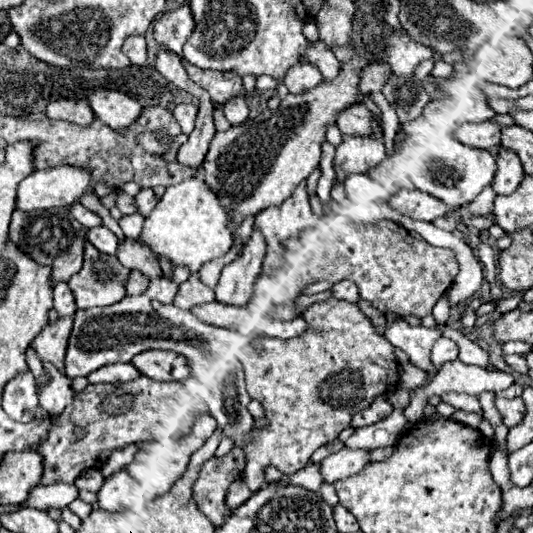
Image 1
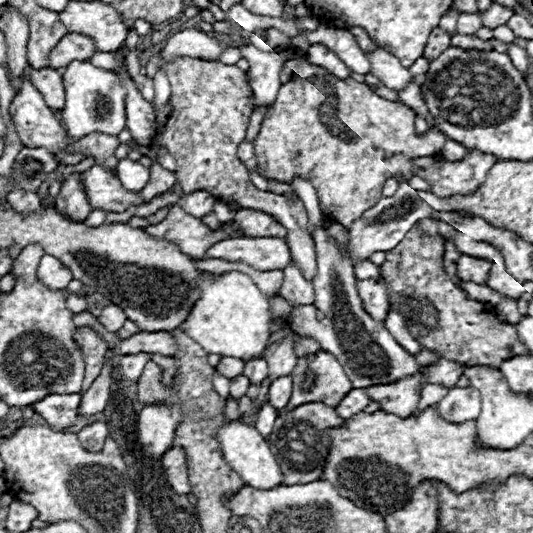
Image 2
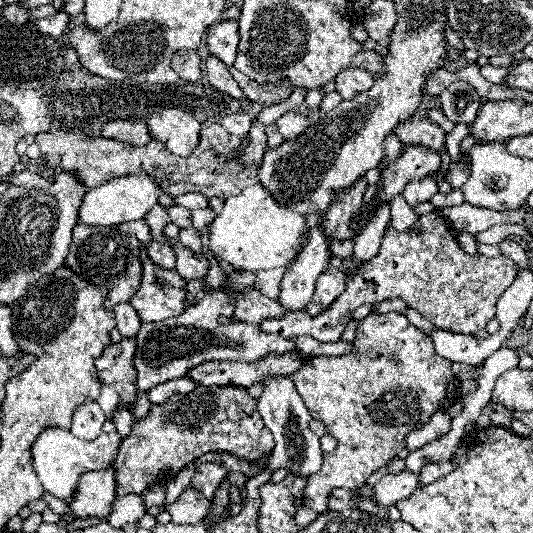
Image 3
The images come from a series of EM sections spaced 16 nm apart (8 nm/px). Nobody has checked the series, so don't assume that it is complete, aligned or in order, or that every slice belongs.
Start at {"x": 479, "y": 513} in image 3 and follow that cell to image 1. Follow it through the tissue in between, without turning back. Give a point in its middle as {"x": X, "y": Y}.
{"x": 434, "y": 498}

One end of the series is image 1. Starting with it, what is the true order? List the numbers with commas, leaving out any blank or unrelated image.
1, 2, 3

